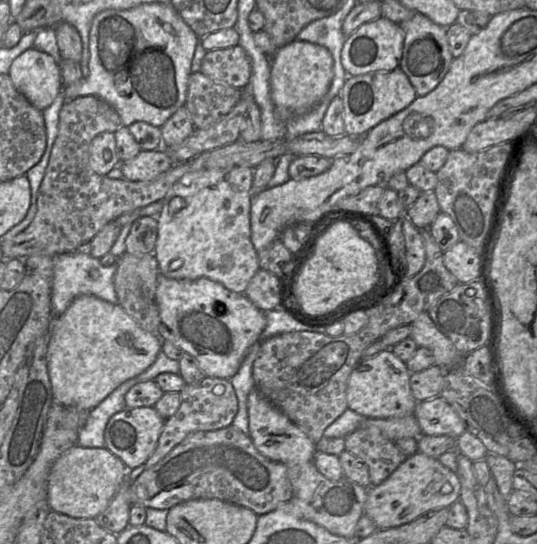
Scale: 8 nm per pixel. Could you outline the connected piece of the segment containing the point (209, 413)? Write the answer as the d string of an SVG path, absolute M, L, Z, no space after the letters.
M205 376L198 383L186 384L179 394L179 408L173 416L164 421L157 446L144 464L147 469L157 464L192 433L215 431L231 426L238 411L238 399L229 379Z

